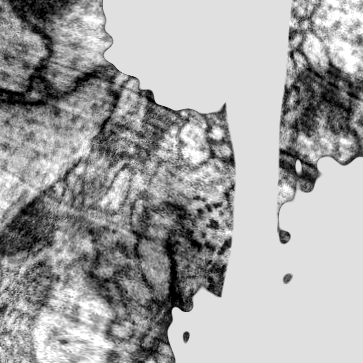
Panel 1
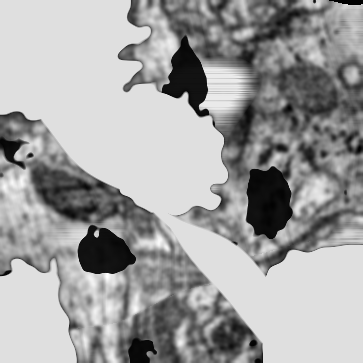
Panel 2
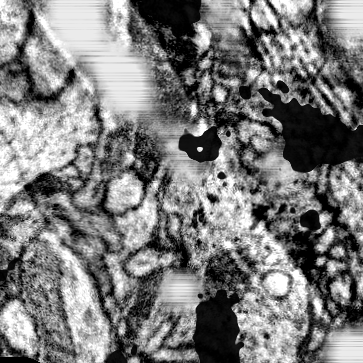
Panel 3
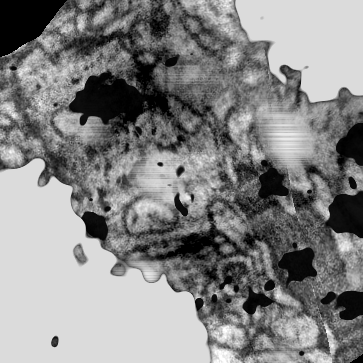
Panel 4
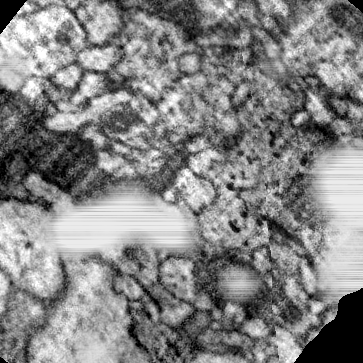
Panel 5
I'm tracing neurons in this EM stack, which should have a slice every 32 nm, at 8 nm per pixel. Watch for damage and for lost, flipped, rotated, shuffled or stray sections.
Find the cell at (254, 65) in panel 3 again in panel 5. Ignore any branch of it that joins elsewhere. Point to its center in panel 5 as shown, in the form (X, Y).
(141, 105)

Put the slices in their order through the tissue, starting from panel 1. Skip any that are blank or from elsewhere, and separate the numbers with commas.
1, 2, 4, 3, 5

